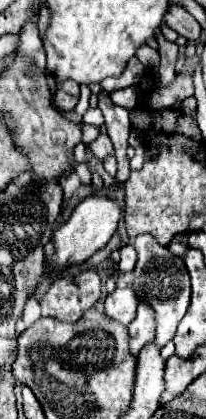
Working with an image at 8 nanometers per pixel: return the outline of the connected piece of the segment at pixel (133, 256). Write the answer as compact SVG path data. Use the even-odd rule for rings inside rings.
M131 244L127 246L121 246L119 248L119 254L121 254L121 260L119 260L119 270L121 272L129 272L135 268L135 262L137 262L137 252Z

